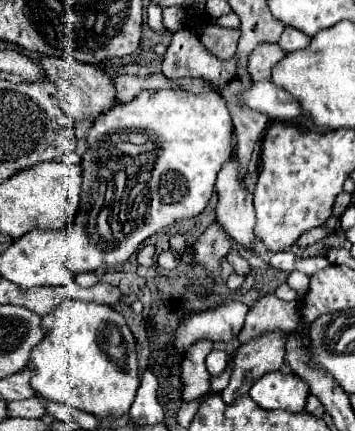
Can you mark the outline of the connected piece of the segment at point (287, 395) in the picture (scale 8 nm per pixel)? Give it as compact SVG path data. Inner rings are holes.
M274 371L262 375L250 389L250 399L262 409L282 409L288 413L304 411L308 385L292 373Z

